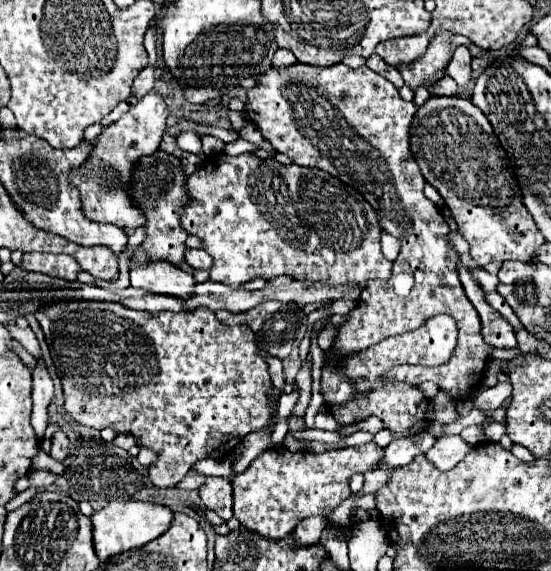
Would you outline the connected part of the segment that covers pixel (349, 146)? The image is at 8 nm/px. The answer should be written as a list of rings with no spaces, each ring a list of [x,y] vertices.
[[[296,62],[286,68],[268,68],[266,72],[256,76],[256,86],[248,90],[248,102],[244,108],[248,120],[258,126],[262,136],[274,146],[276,152],[290,156],[298,166],[306,168],[320,168],[324,172],[330,172],[332,176],[340,178],[344,184],[350,184],[354,190],[362,192],[362,196],[372,204],[372,208],[378,212],[378,224],[384,232],[396,236],[402,244],[402,250],[394,262],[392,276],[388,280],[370,280],[368,288],[362,290],[358,298],[358,306],[348,314],[350,320],[340,326],[340,332],[334,338],[334,348],[342,354],[356,354],[372,344],[376,344],[376,336],[394,336],[404,334],[408,330],[414,330],[424,324],[430,316],[436,314],[448,314],[458,324],[458,344],[450,356],[448,362],[426,368],[426,366],[398,366],[394,368],[384,380],[386,382],[408,382],[408,384],[420,384],[426,380],[432,380],[440,386],[440,390],[446,390],[456,400],[470,398],[482,378],[484,370],[490,358],[492,346],[488,346],[480,332],[480,316],[474,312],[474,306],[470,300],[466,300],[462,282],[458,280],[458,264],[460,254],[450,244],[450,228],[438,210],[436,204],[432,204],[424,196],[424,178],[414,162],[414,156],[410,154],[410,142],[408,142],[408,130],[410,122],[416,114],[414,102],[404,102],[398,94],[398,90],[380,74],[372,72],[368,66],[360,66],[356,70],[334,64],[328,68],[308,66],[302,62]]]

